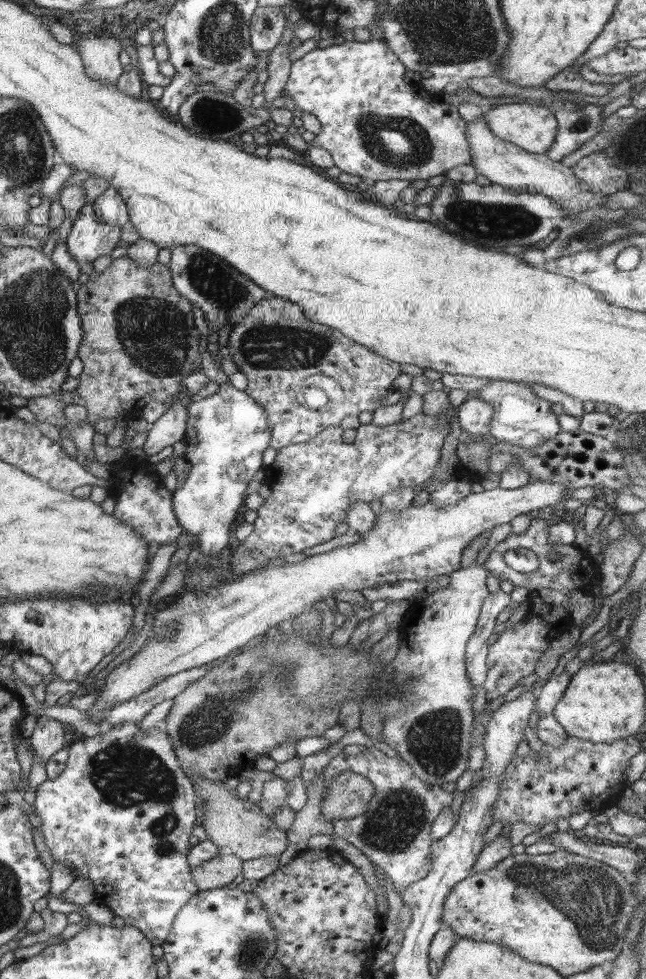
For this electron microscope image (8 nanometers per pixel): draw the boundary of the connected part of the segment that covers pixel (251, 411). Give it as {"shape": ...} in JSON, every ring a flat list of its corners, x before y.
{"shape":[[220,385,220,390,187,406,187,429,185,437,188,446,183,457,191,464,186,481,172,496,174,515,184,529,184,534,194,536,196,548,194,558,201,561,216,560,219,553,228,546,232,524,242,519,246,489,254,474,264,468,262,454,270,448,272,431,268,426,265,410,248,393,236,389,233,385]]}

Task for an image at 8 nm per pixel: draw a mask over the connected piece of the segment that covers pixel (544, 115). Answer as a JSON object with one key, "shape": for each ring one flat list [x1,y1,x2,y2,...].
{"shape":[[511,103,494,105,484,111,483,117,488,128,500,140,512,143,531,154,546,154,557,135,557,118,551,109,543,105]]}

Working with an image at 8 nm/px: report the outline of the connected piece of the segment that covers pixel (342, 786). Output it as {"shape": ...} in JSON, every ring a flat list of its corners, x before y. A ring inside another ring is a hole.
{"shape":[[344,772,325,787,321,811,330,821,356,818,366,812,375,787,370,780,354,772]]}

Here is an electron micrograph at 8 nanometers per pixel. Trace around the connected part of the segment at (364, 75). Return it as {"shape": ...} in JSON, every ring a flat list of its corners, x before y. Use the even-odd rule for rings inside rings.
{"shape":[[376,24,368,26,368,31,372,34,372,40,369,42,345,42,344,44,328,46,328,48,317,48,308,52,306,56,302,56,300,60,291,64,291,72,288,78,288,83,285,88,288,91,288,95,292,97,292,101,296,103,297,108,303,110,303,112,309,112,313,114,321,122,321,132,316,134,316,138,312,142,308,143,308,149,310,148,324,148,330,156,332,156,335,166,340,168,341,172,346,174,353,174,359,176,361,179,370,178,375,182,383,180,426,180,432,176,440,176,445,174,446,171,452,168,472,165,472,154,470,154,470,144,468,144,467,128,460,113,455,105,448,104,446,102,436,102,436,100,430,99,430,94,423,93,420,90,419,85,406,84,404,81,404,74,407,72,404,68,404,64,396,58,396,54,388,48,388,44,384,42,382,34,380,34,380,28]]}

